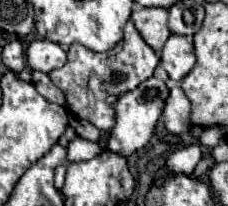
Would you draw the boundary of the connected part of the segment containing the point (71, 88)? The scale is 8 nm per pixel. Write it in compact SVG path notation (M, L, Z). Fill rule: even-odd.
M129 21L125 25L125 37L121 39L121 43L117 43L107 53L95 53L83 45L71 45L67 51L67 63L61 69L51 71L49 79L65 93L65 103L79 119L93 123L101 131L111 131L115 123L115 111L111 107L113 99L119 93L129 91L149 79L157 63L159 57L155 55L155 51L143 41L133 21Z

